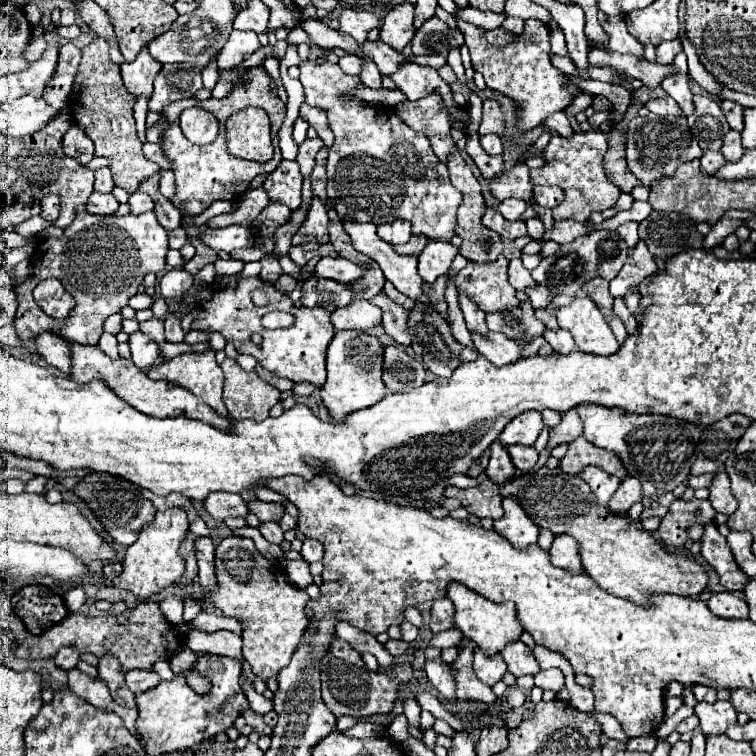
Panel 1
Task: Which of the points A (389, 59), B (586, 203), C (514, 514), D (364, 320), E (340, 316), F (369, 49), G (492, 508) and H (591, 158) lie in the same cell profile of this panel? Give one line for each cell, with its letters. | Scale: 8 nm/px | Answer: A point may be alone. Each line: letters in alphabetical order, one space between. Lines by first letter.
A F
B H
C
D E
G

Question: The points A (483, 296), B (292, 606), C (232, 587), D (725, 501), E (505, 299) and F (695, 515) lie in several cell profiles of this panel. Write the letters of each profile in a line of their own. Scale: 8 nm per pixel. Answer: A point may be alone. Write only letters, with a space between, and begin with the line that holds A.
A E
B C
D
F

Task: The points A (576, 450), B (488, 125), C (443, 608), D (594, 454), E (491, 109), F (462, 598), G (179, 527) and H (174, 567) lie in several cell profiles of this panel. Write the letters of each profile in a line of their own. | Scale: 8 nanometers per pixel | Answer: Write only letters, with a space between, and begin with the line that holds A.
A D
B E
C
F
G H

